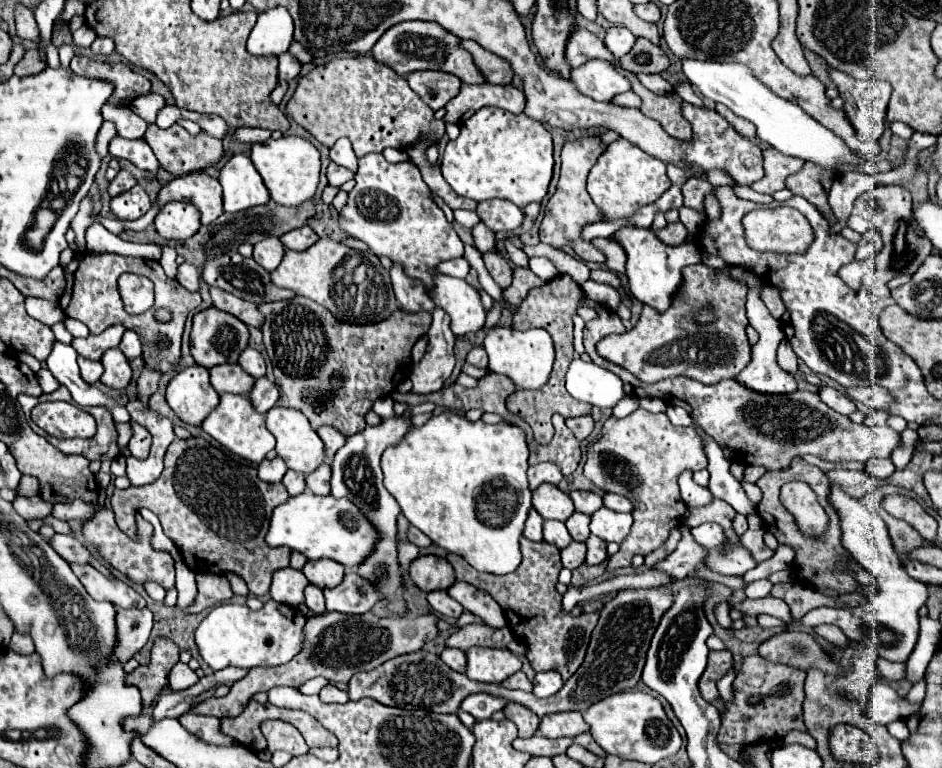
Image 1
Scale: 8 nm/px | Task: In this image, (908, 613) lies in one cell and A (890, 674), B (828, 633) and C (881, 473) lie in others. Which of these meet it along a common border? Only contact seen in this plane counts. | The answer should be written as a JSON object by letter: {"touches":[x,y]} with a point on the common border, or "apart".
{"A":{"touches":[891,661]},"B":{"touches":[834,625]},"C":"apart"}

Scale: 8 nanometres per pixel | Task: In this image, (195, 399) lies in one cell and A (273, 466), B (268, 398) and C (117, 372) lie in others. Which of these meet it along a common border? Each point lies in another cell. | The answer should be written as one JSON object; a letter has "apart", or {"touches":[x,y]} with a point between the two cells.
{"A":"apart","B":"apart","C":"apart"}

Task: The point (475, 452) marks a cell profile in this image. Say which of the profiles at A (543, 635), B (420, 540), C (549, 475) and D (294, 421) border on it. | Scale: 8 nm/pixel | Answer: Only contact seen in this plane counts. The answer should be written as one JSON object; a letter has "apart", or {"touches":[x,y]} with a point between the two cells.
{"A":{"touches":[488,572]},"B":{"touches":[422,532]},"C":{"touches":[527,478]},"D":"apart"}

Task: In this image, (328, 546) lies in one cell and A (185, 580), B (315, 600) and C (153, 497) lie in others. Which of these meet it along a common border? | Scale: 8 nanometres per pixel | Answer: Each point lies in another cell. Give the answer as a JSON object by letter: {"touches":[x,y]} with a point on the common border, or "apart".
{"A":"apart","B":"apart","C":{"touches":[269,527]}}

